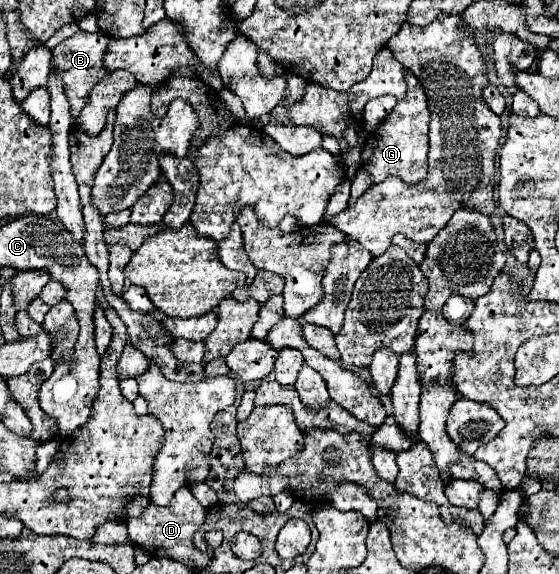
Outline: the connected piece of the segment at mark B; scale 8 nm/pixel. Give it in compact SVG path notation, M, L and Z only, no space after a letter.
M78 31L72 39L62 41L54 51L54 65L58 65L58 73L62 73L62 85L66 89L66 95L70 97L70 115L72 119L76 119L80 115L80 111L84 109L90 89L94 85L98 85L98 81L104 81L104 77L110 75L108 69L104 69L104 53L108 49L108 41L110 37L102 31L98 33L86 33L86 31Z

